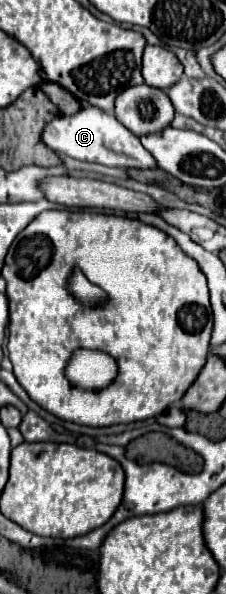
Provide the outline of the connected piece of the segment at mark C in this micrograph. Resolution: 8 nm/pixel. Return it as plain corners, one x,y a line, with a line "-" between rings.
98,107
80,109
74,115
52,119
50,123
46,123
42,131
42,141
56,153
64,153
78,161
90,161
108,167
140,167
140,169
156,167
156,161
152,161
152,155
142,147
140,139
134,133
128,133
128,129
120,121
116,121
114,115

